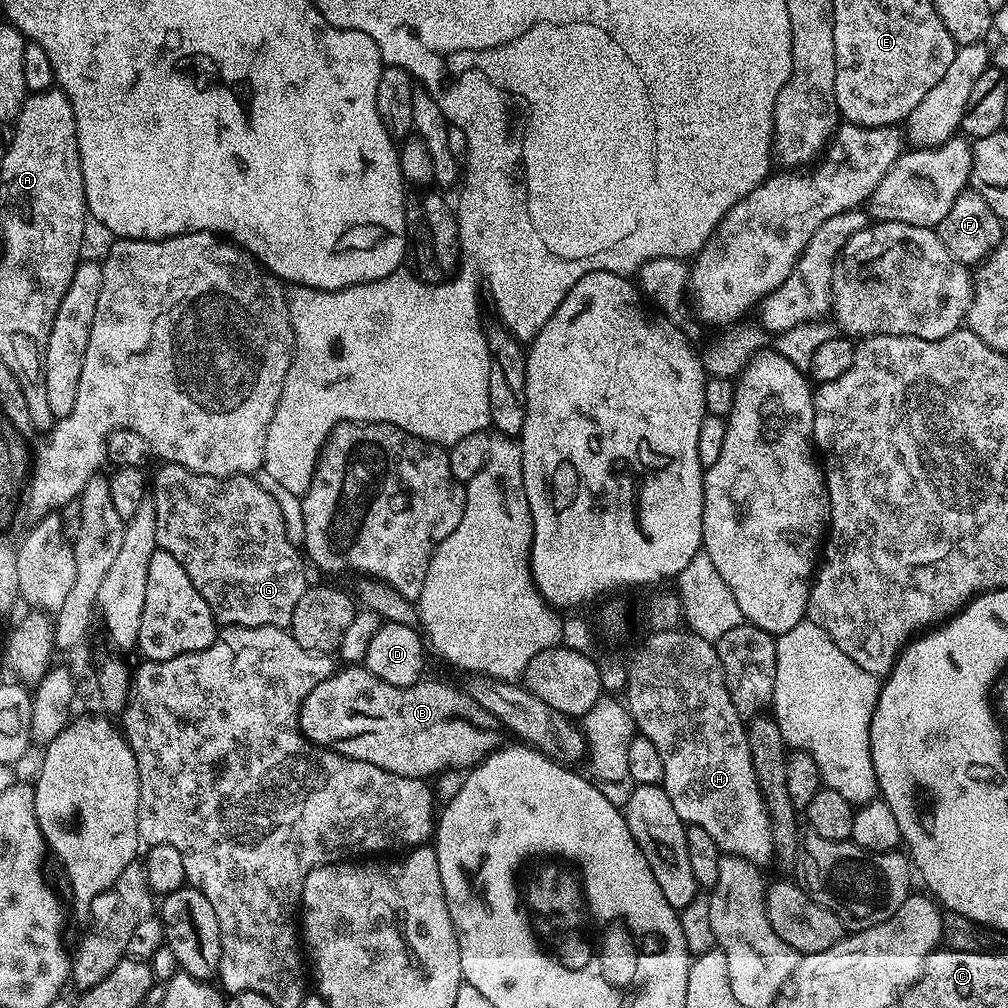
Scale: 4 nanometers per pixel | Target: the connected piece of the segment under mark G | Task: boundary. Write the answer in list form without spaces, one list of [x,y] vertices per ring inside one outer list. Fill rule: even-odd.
[[[161,463],[159,467],[156,477],[153,480],[151,477],[150,480],[150,503],[157,516],[157,549],[161,552],[174,554],[174,558],[178,558],[178,562],[182,562],[182,570],[186,570],[186,574],[190,574],[190,582],[194,582],[198,594],[202,594],[202,598],[206,598],[212,615],[216,617],[217,625],[257,628],[265,624],[287,629],[292,622],[294,606],[298,606],[298,598],[302,598],[304,591],[310,587],[310,580],[304,573],[305,561],[302,559],[301,549],[297,545],[296,549],[292,545],[291,538],[288,537],[288,524],[284,521],[284,512],[280,509],[279,502],[256,481],[256,478],[248,474],[243,476],[207,476],[206,474],[194,474],[177,464]]]

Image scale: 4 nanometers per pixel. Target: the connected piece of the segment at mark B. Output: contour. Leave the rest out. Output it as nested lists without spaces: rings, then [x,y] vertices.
[[[363,666],[341,667],[333,672],[331,676],[327,676],[322,682],[318,682],[318,686],[314,686],[314,690],[310,690],[308,697],[302,702],[300,707],[300,733],[318,748],[327,748],[329,752],[336,752],[339,756],[349,756],[352,760],[358,762],[370,762],[374,766],[382,766],[384,770],[390,770],[399,776],[428,778],[431,772],[436,772],[439,768],[446,767],[447,764],[453,764],[456,768],[464,768],[463,770],[471,769],[479,764],[488,753],[496,751],[498,747],[498,741],[496,741],[498,721],[477,700],[473,700],[467,691],[462,692],[454,685],[443,684],[440,680],[428,679],[421,679],[420,683],[412,684],[409,688],[399,688],[398,686],[390,686],[390,682],[382,682],[374,674],[370,674],[368,669]]]

